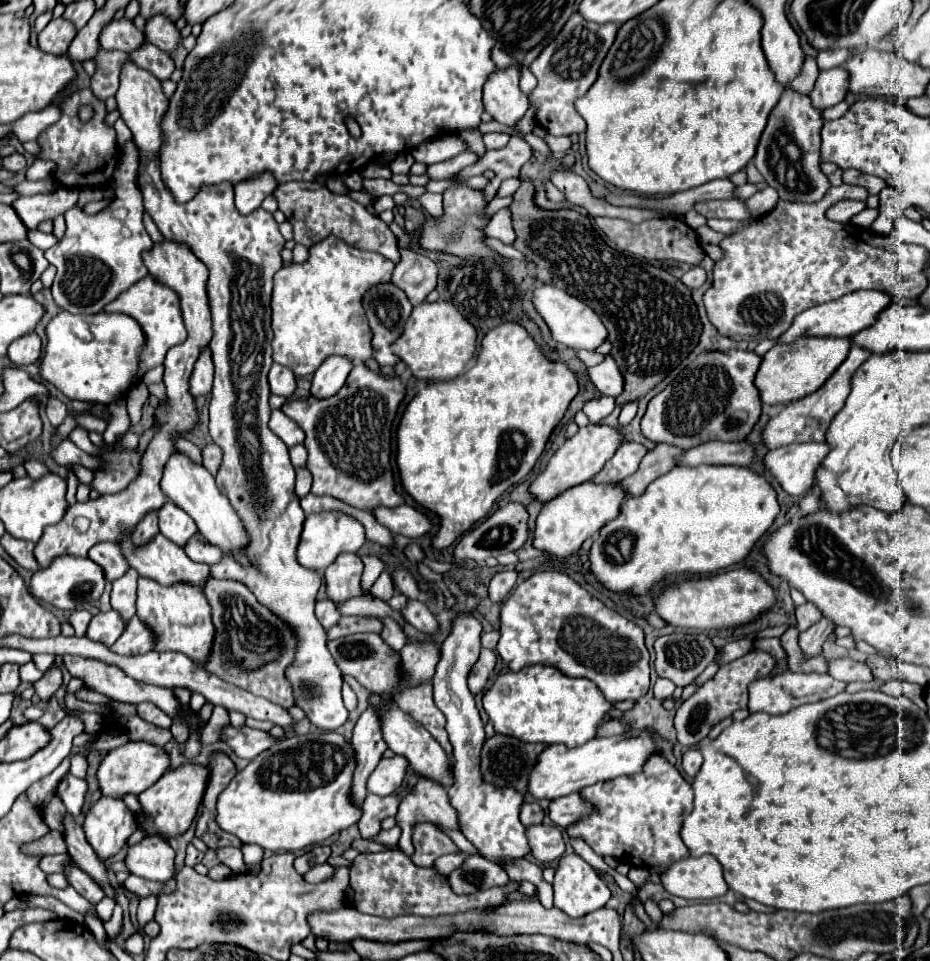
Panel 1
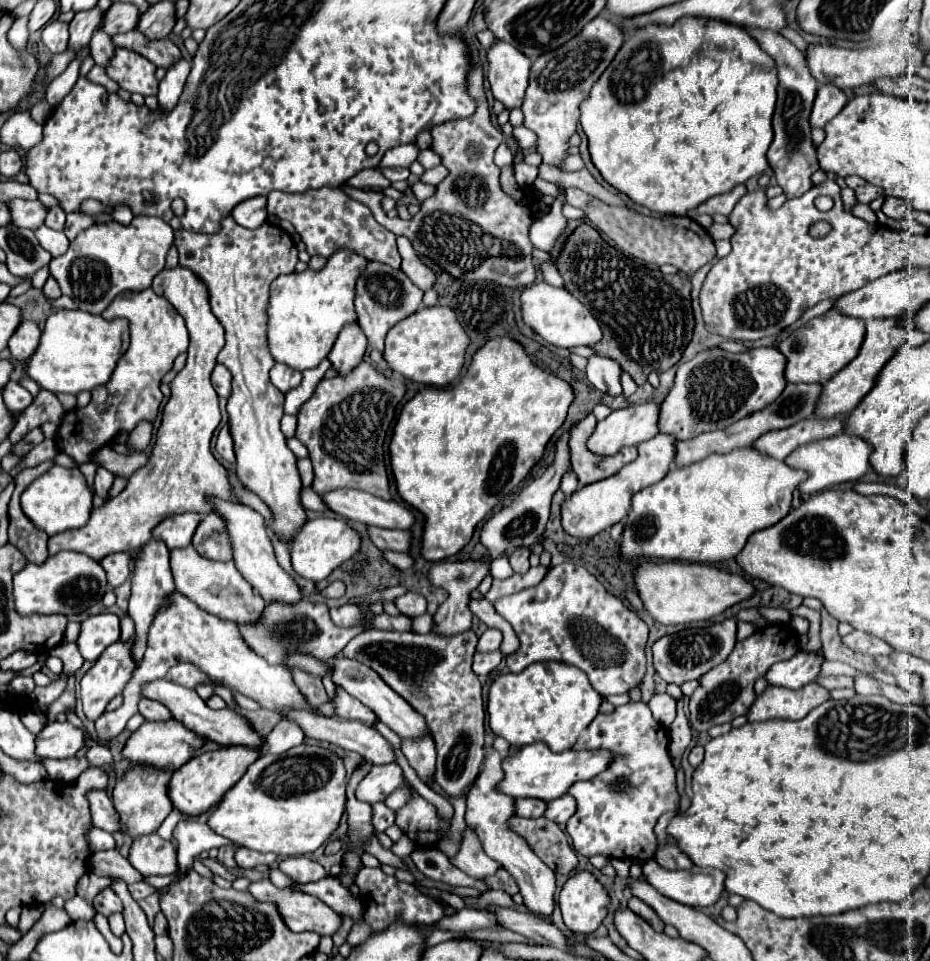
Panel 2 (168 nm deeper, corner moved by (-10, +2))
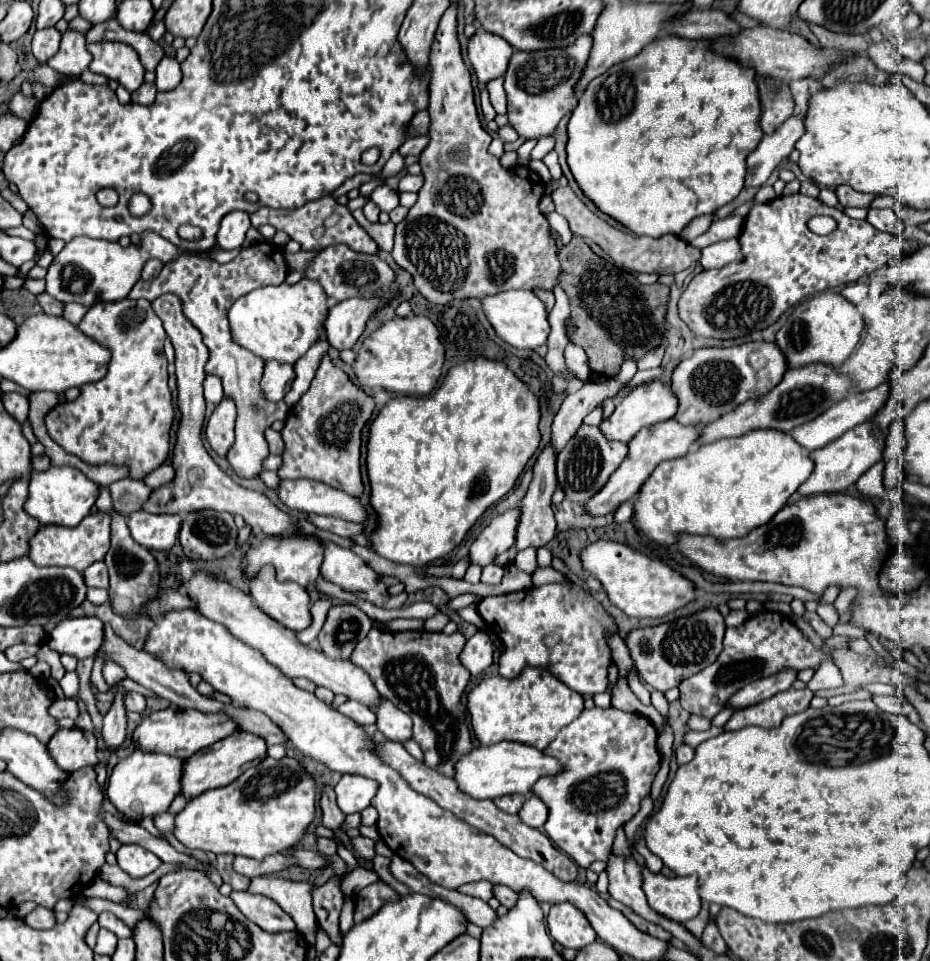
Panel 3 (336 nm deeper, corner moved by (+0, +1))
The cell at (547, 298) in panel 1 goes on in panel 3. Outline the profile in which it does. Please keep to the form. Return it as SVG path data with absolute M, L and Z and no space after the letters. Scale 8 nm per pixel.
M504 291L496 295L488 295L482 299L482 311L492 325L494 333L508 345L516 349L536 349L546 343L550 325L544 303L530 291Z

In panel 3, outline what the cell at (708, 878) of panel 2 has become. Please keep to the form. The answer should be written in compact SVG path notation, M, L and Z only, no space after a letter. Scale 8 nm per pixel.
M629 843L629 848L644 873L644 893L648 905L658 915L676 923L686 923L688 919L696 917L700 911L698 879L694 879L694 875L674 877L674 879L664 875L654 875L646 869L642 857L635 851L633 844Z

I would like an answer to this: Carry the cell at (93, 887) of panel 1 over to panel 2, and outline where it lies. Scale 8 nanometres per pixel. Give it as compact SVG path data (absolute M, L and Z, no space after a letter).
M104 888L96 898L94 898L94 908L96 912L108 916L112 912L122 912L122 906L120 906L120 898L116 898L116 894L110 890L110 888Z

